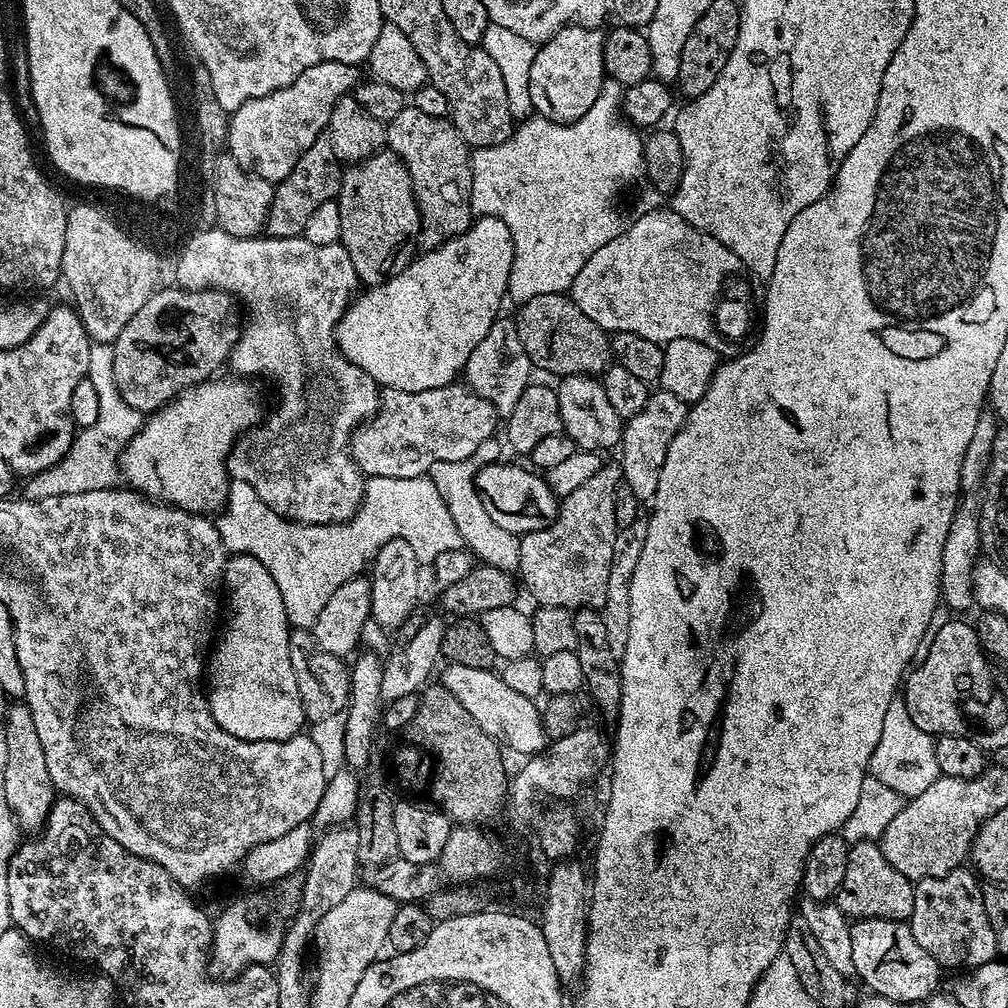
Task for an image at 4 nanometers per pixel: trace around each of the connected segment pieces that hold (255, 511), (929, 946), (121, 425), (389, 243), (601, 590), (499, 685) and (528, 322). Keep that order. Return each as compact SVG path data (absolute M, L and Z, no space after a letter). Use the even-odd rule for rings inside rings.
M428 474L418 478L371 477L360 508L343 524L296 524L266 506L254 486L244 480L232 480L228 502L215 525L229 553L258 558L270 570L282 593L289 625L309 630L318 622L318 614L322 614L330 594L342 582L361 575L386 542L410 542L421 562L434 561L446 550L465 547L446 502L442 502L442 494L438 494L438 486Z
M961 866L950 870L950 874L942 874L942 878L922 878L914 884L914 910L910 921L912 933L914 938L918 938L918 946L922 946L926 954L934 957L944 970L969 970L995 961L998 956L994 930L986 919L986 906L982 906L981 881L975 871L967 872L966 869L967 867Z
M111 382L97 383L98 418L91 426L79 429L72 449L62 457L53 468L27 477L23 481L23 499L41 500L58 498L62 494L86 494L90 490L102 490L113 487L118 480L118 465L124 447L140 433L146 416L134 410L130 402L122 398L118 386Z
M381 150L370 158L361 160L359 164L345 167L340 178L338 199L342 210L340 243L346 254L350 254L350 262L354 262L359 283L364 286L384 284L390 278L402 274L402 270L406 270L406 266L412 263L418 252L417 241L413 238L420 235L420 207L412 189L410 174L399 154Z
M605 461L589 481L582 482L572 494L561 499L557 513L551 524L542 530L525 532L520 536L519 566L516 569L521 585L536 600L539 607L600 609L605 604L607 579L614 552L614 538L619 528L616 524L616 490L623 481L619 461Z
M461 664L443 665L444 673L438 676L439 683L444 685L458 702L462 702L466 714L482 726L482 730L491 740L508 748L512 752L521 752L521 757L531 758L543 753L549 747L550 741L546 730L542 726L540 708L536 700L526 698L510 686L506 686L503 675L486 668L475 668L474 666L462 666ZM508 747L508 748L507 748Z
M563 292L538 294L538 298L523 301L517 308L520 309L514 313L515 329L518 330L518 338L521 339L527 357L535 369L556 374L558 378L575 375L596 376L603 373L611 363L611 339L603 329L582 314L582 310L575 305L568 294Z

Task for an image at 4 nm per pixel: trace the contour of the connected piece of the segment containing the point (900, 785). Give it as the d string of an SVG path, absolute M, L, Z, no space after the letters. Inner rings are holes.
M897 698L890 702L886 719L882 721L882 738L878 738L878 746L874 746L874 754L868 766L872 778L903 798L922 794L922 790L926 790L926 786L933 784L940 775L935 739L929 732L918 730L918 726L910 722L910 714L906 714L903 699Z

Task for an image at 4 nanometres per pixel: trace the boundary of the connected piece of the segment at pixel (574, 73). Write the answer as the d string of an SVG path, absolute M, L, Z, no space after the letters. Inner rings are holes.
M570 24L537 47L534 66L530 66L530 102L535 115L545 116L556 124L570 124L590 110L606 77L604 38L600 28Z

